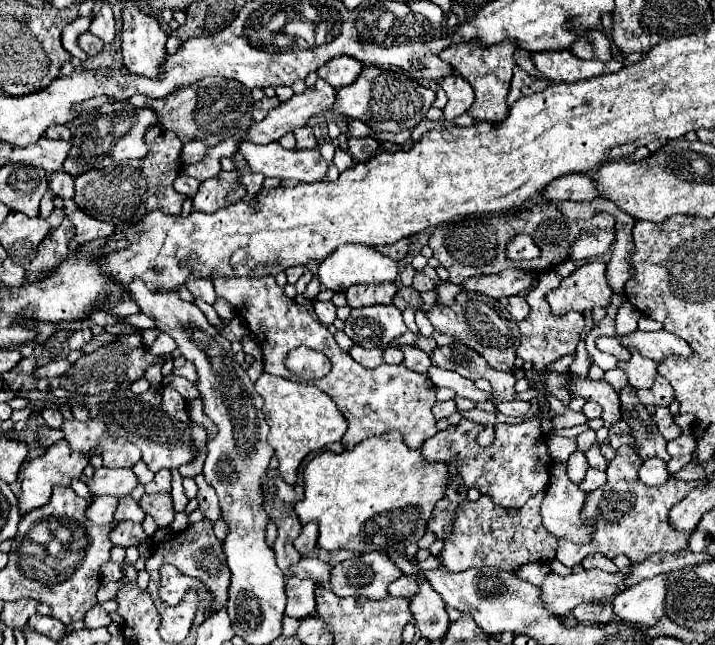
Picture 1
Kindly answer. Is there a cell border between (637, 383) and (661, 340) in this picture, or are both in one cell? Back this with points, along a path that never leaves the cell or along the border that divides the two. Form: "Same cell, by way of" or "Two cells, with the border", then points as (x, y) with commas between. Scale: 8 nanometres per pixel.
Two cells, with the border (629, 348), (633, 347), (633, 350), (636, 350), (638, 351), (638, 353), (640, 353), (640, 355), (647, 357), (647, 360), (652, 360), (657, 364)

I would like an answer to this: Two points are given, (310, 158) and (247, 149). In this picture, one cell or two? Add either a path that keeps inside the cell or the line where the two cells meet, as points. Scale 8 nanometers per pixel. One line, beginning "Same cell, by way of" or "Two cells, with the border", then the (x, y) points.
Same cell, by way of (279, 163)

